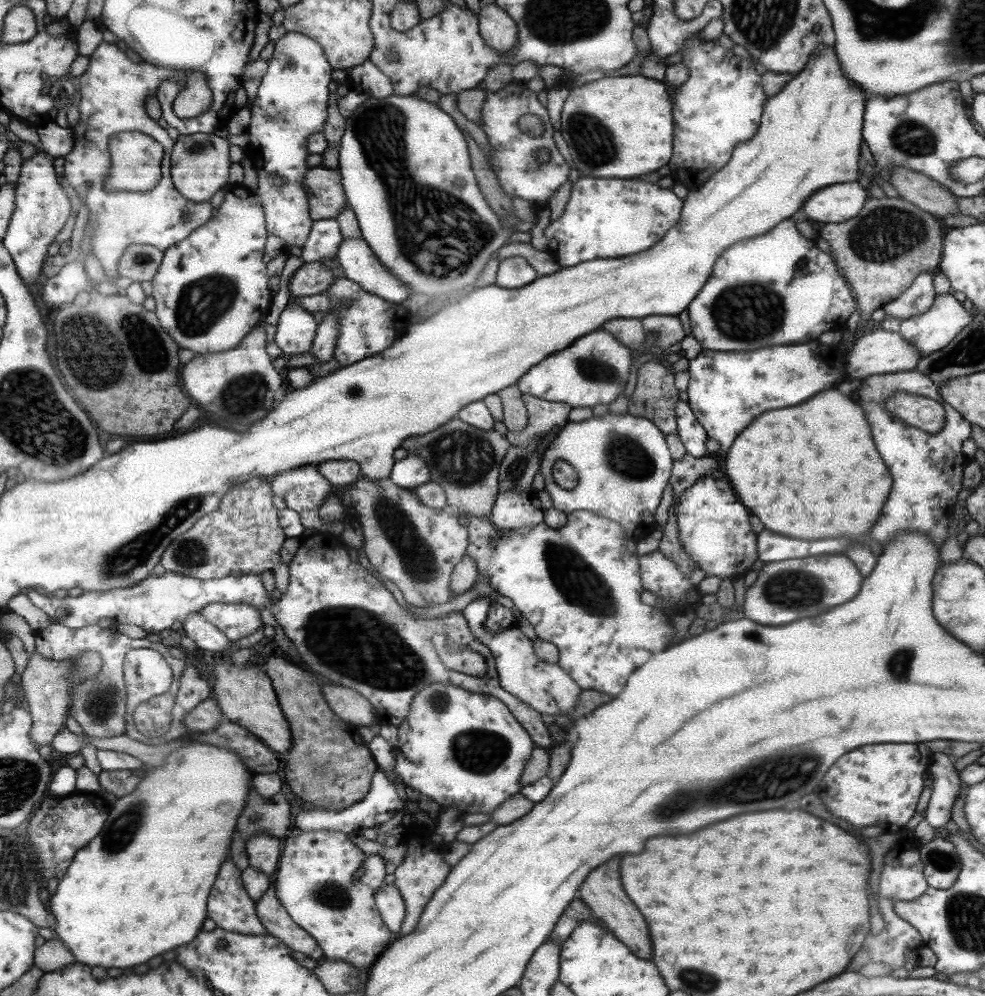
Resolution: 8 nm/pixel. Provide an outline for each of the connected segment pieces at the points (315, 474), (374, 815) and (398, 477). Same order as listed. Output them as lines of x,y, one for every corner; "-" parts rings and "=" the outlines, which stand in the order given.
307,465
282,473
274,480
276,496
282,496
294,512
317,510
332,492
332,485
315,466
=
379,769
373,776
369,794
362,801
358,801
358,803
350,805
350,807
336,811
305,804
302,807
302,812
296,816
295,827
302,830
302,833
330,830
344,832
346,835
350,835
351,833
360,832
367,828
372,829
376,824
381,825
382,823
388,822
403,808
403,801
398,795
395,782
389,779
384,771
=
408,452
407,456
398,460
391,472
390,480
406,489
413,489
431,482
431,472
425,464
425,458
416,452

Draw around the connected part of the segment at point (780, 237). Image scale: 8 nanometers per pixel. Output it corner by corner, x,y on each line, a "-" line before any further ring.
786,219
765,235
734,243
722,254
717,266
714,266
712,278
689,304
690,335
701,342
703,350
719,352
760,350
776,344
810,342
828,330
844,326
850,314
856,313
852,290
838,271
832,258
818,250
812,238
802,236
792,219

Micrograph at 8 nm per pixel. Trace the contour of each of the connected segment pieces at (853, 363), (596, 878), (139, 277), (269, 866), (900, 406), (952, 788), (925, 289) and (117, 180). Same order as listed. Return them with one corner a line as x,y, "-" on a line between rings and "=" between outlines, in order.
878,329
862,338
854,337
850,347
851,354
846,357
845,364
845,377
850,380
856,378
864,380
870,376
912,371
917,368
918,362
922,358
918,348
909,344
900,333
888,332
884,329
=
618,856
618,860
610,860
610,864
602,864
602,868
598,868
598,872
590,874
584,883
584,888
578,889
578,898
589,905
591,913
600,919
618,940
628,948
634,948
634,954
638,952
638,956
646,956
646,960
648,960
652,956
648,926
646,926
642,914
638,912
638,908
632,904
632,900
622,890
622,882
620,882
620,860
622,858
624,856
=
130,244
120,260
120,276
133,282
152,280
162,262
163,251
150,244
=
252,835
246,837
249,866
274,879
280,866
280,842
276,836
=
895,392
883,403
883,409
904,423
924,432
936,434
946,424
946,412
943,406
928,398
918,397
916,394
=
943,752
933,753
934,764
929,772
933,776
932,794
924,820
931,828
944,827
950,822
954,801
960,795
962,780
954,768
954,759
=
930,271
923,272
914,279
912,286
897,299
886,303
882,308
886,314
897,319
909,319
912,316
923,315
930,310
937,300
937,289
933,283
=
138,131
120,132
114,134
110,140
110,154
112,154
112,177
108,179
108,186
120,192
146,192
152,190
162,179
161,164
163,160
163,146
150,136

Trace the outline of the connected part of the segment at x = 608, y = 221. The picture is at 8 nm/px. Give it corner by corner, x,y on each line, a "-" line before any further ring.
580,176
573,185
571,197
562,216
545,229
545,236
550,242
546,250
557,259
561,268
570,268
590,260
619,259
638,254
665,238
666,232
681,218
683,207
684,200
672,191
669,182
664,182
664,186
658,186
638,180
604,180

